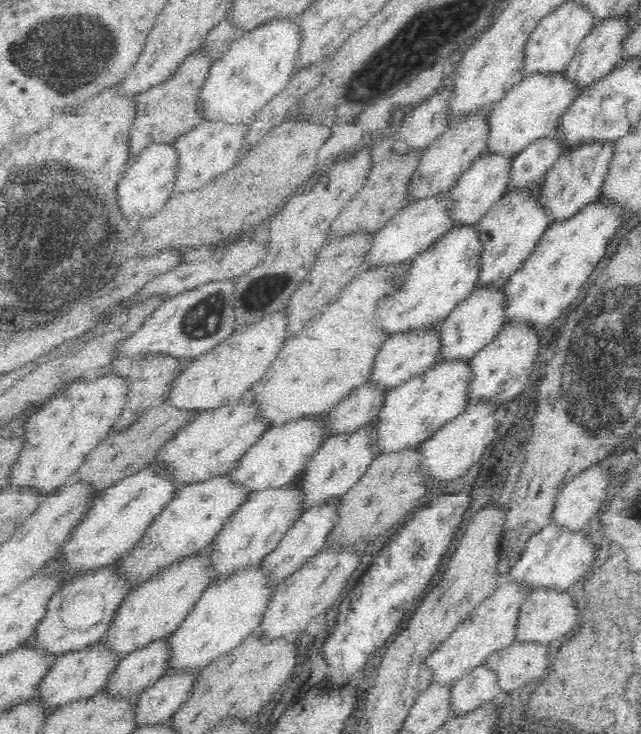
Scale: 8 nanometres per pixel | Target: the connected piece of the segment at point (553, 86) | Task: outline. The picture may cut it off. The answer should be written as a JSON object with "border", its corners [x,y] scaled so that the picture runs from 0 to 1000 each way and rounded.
{"border":[[[877,97],[867,101],[827,101],[816,104],[789,131],[771,140],[760,153],[761,180],[752,210],[775,210],[802,215],[842,188],[860,187],[867,180],[877,154],[902,131],[899,119],[886,112]]]}

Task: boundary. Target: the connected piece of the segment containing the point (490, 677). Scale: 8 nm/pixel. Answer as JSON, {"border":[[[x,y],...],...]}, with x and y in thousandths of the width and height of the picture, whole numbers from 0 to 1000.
{"border":[[[743,909],[700,935],[702,975],[721,975],[774,955],[785,947],[769,913]]]}

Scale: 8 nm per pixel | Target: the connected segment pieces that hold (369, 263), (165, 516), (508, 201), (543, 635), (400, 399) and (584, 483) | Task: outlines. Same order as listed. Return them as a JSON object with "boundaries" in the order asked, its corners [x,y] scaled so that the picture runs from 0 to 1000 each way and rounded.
{"boundaries":[[[[696,266],[665,270],[655,275],[641,275],[618,290],[615,297],[596,313],[590,313],[590,319],[580,324],[580,332],[568,349],[571,365],[587,368],[596,362],[605,365],[612,360],[630,360],[671,338],[693,317],[708,309],[697,289],[699,275],[700,271],[696,271]]],[[[354,647],[281,662],[237,707],[218,736],[178,768],[179,782],[192,787],[204,804],[228,794],[246,779],[268,772],[278,763],[304,757],[326,744],[356,704],[387,676],[385,668],[379,662],[360,659]]],[[[835,256],[814,259],[814,262],[788,262],[758,292],[752,294],[746,304],[739,307],[744,313],[744,326],[750,332],[747,349],[747,369],[744,371],[744,392],[755,390],[783,392],[788,384],[805,371],[807,365],[827,349],[849,315],[858,308],[858,297],[850,293],[850,286],[838,278],[835,272]]],[[[827,802],[824,811],[807,828],[803,842],[803,872],[808,875],[858,875],[883,864],[899,847],[899,831],[885,805],[860,802]]],[[[693,490],[683,492],[658,511],[652,511],[649,515],[618,526],[618,529],[601,533],[598,549],[577,579],[577,583],[580,583],[579,594],[582,594],[582,598],[576,602],[579,616],[590,623],[596,619],[615,619],[615,616],[647,610],[669,594],[674,594],[680,586],[690,583],[693,578],[716,567],[730,550],[729,523],[733,514],[735,504],[732,504],[727,490],[708,490],[707,493]]],[[[920,635],[880,659],[874,670],[869,670],[856,703],[858,714],[892,723],[908,723],[922,703],[934,695],[930,689],[936,689],[936,684],[941,684],[947,659],[953,658],[945,657],[952,651],[942,643],[952,640]]]]}

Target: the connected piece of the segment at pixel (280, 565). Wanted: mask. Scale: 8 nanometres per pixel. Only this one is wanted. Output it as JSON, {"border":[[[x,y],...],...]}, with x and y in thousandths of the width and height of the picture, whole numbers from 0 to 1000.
{"border":[[[526,678],[499,692],[480,692],[459,710],[459,714],[438,730],[437,738],[404,766],[406,778],[413,782],[413,790],[424,798],[438,796],[456,781],[465,781],[473,768],[496,753],[507,741],[507,730],[523,707]]]}

